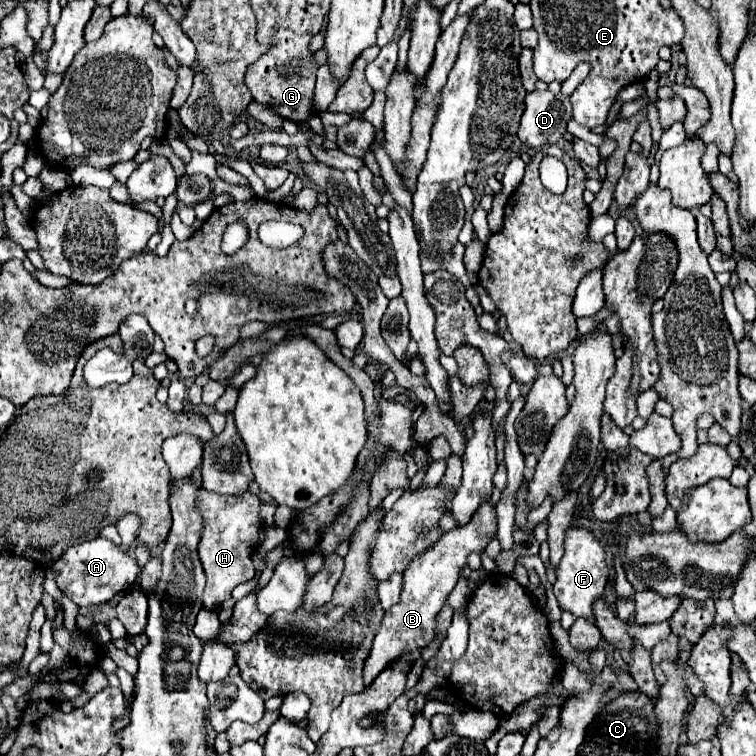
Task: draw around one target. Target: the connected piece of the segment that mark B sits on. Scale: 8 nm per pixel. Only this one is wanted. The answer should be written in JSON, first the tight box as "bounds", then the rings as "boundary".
{"bounds":[364,501,498,685],"boundary":[[[490,501],[482,503],[482,507],[472,515],[470,523],[456,527],[442,535],[442,539],[426,551],[426,555],[418,555],[414,563],[404,571],[404,587],[400,601],[390,607],[382,619],[380,631],[374,637],[370,655],[364,665],[364,683],[370,685],[376,675],[386,669],[392,661],[396,661],[404,653],[412,653],[420,647],[426,647],[434,639],[434,619],[438,611],[442,609],[448,593],[456,587],[456,581],[460,579],[462,569],[468,565],[468,555],[478,551],[482,553],[486,545],[496,537],[498,533],[498,519],[496,519],[496,505]]]}

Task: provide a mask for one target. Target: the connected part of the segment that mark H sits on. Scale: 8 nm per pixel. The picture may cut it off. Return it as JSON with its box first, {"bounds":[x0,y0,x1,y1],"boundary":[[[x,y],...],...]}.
{"bounds":[198,489,264,609],"boundary":[[[202,489],[198,495],[198,507],[204,517],[204,531],[198,551],[208,579],[204,589],[204,607],[218,609],[218,605],[230,599],[230,593],[236,585],[246,583],[256,575],[252,565],[252,553],[258,549],[258,535],[264,529],[264,521],[260,517],[262,501],[250,491],[244,491],[240,495],[218,495]]]}

